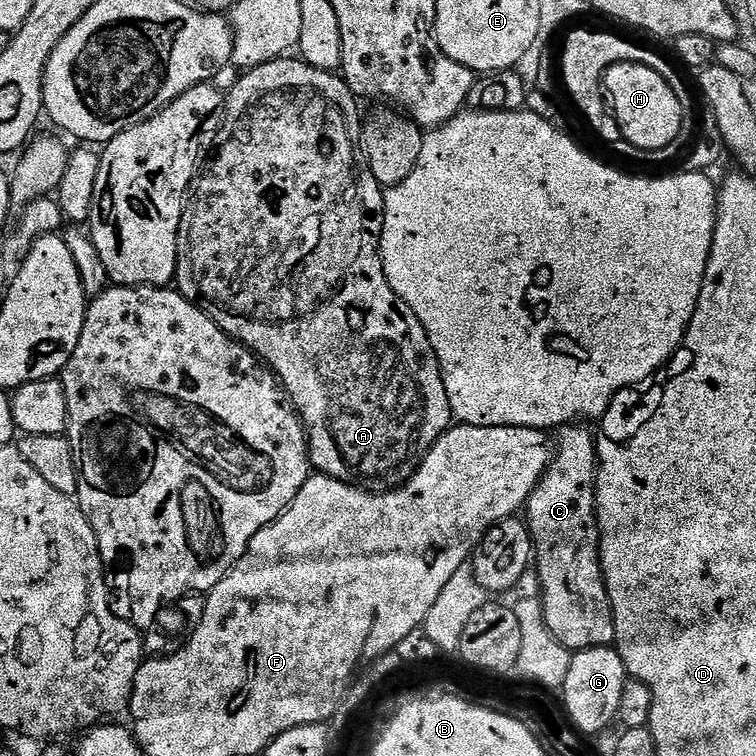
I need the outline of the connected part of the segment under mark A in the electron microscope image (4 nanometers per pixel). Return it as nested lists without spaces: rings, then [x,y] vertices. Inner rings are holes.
[[[299,58],[272,60],[269,64],[247,69],[241,76],[244,77],[231,85],[226,96],[222,129],[224,145],[213,158],[212,165],[197,175],[184,202],[176,243],[175,287],[188,301],[199,306],[226,335],[255,352],[275,372],[300,415],[308,437],[308,459],[319,475],[368,490],[401,487],[418,471],[425,454],[448,431],[454,417],[450,398],[446,398],[440,363],[422,322],[418,322],[418,314],[414,314],[414,310],[390,290],[390,282],[386,282],[380,257],[385,189],[372,176],[358,151],[362,140],[362,115],[356,105],[359,104],[358,98],[336,72],[323,72]]]

